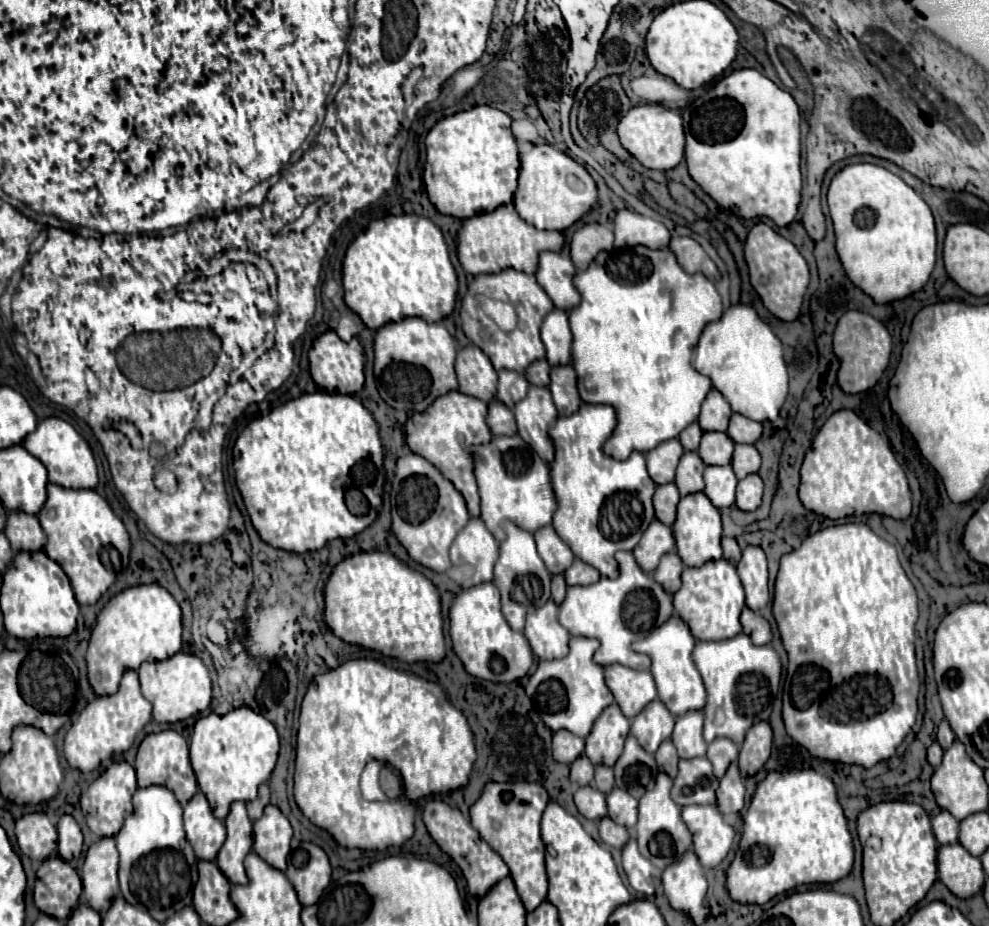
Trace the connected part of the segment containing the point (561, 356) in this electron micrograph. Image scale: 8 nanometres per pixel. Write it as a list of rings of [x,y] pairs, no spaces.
[[[553,309],[541,325],[541,341],[547,351],[547,361],[551,367],[571,363],[571,329],[567,313]]]

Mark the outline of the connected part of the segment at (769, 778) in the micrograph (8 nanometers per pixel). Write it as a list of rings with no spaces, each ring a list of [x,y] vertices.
[[[803,769],[803,771],[771,771],[765,775],[765,779],[757,785],[753,797],[751,797],[751,805],[743,817],[743,831],[741,831],[741,841],[739,841],[739,849],[735,853],[735,859],[731,861],[729,869],[727,869],[727,891],[731,895],[733,901],[737,903],[757,903],[757,905],[763,905],[767,901],[771,901],[775,895],[779,893],[785,893],[785,891],[791,891],[799,885],[805,885],[805,883],[835,883],[839,879],[843,879],[845,875],[849,875],[853,867],[853,839],[851,839],[851,833],[847,829],[847,819],[843,815],[843,809],[837,801],[837,791],[835,791],[835,785],[829,777],[821,775],[821,773],[815,773],[815,769]]]

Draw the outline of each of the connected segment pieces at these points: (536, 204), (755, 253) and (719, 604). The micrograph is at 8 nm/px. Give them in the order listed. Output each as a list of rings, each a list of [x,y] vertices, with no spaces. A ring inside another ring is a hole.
[[[551,145],[521,147],[519,185],[513,195],[517,213],[537,229],[565,231],[597,201],[597,187],[587,169]]]
[[[757,223],[745,241],[745,261],[749,267],[749,279],[759,293],[763,305],[781,321],[795,321],[801,309],[803,293],[809,285],[809,267],[797,247],[775,233],[769,225]]]
[[[719,559],[719,561],[707,561],[701,567],[687,567],[683,569],[681,581],[683,585],[673,595],[673,605],[679,617],[689,625],[695,639],[719,641],[741,633],[739,613],[745,607],[745,595],[739,575],[729,561]]]

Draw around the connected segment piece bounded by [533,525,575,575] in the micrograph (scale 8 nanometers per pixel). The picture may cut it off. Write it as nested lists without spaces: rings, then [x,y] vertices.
[[[551,525],[537,529],[533,533],[535,543],[537,543],[537,553],[543,559],[547,571],[551,575],[559,575],[563,573],[575,559],[573,551],[561,541],[561,537],[555,533],[555,529]]]

